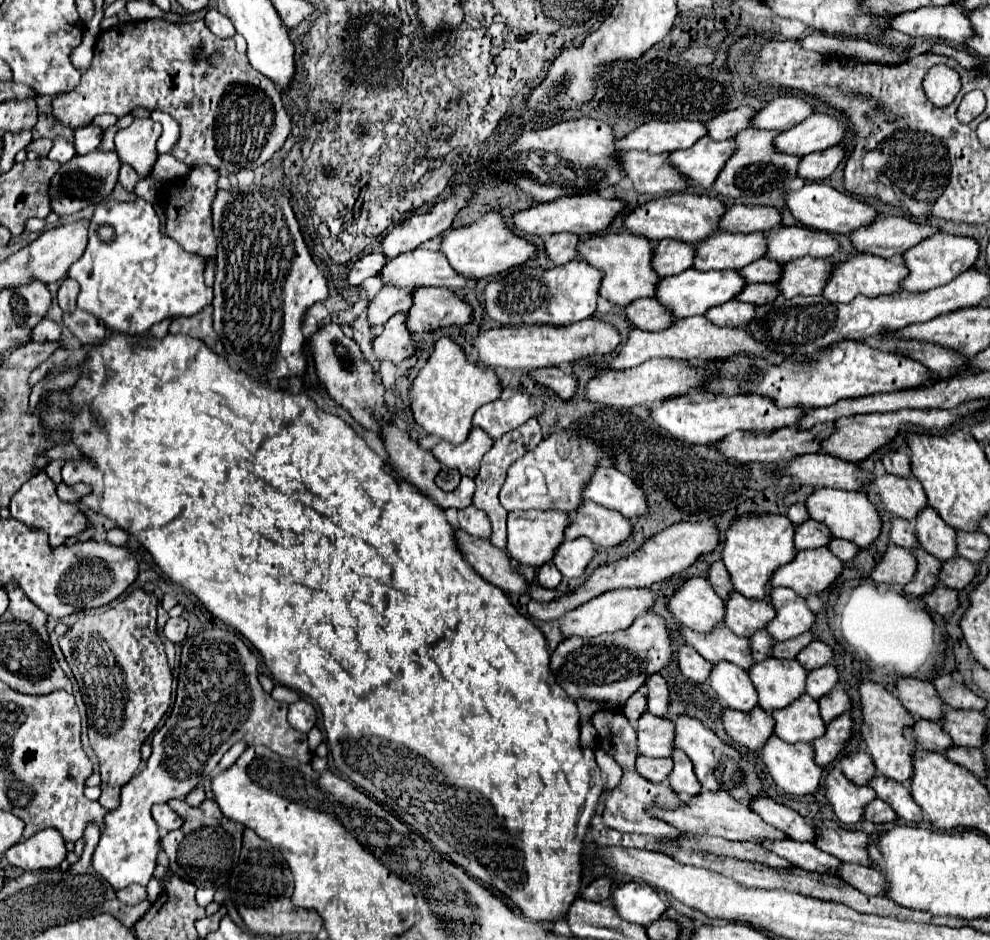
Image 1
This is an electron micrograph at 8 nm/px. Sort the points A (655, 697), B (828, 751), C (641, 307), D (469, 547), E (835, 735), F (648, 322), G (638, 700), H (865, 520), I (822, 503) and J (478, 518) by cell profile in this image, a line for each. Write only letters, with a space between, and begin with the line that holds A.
A
B E
C F
D
G
H I
J

